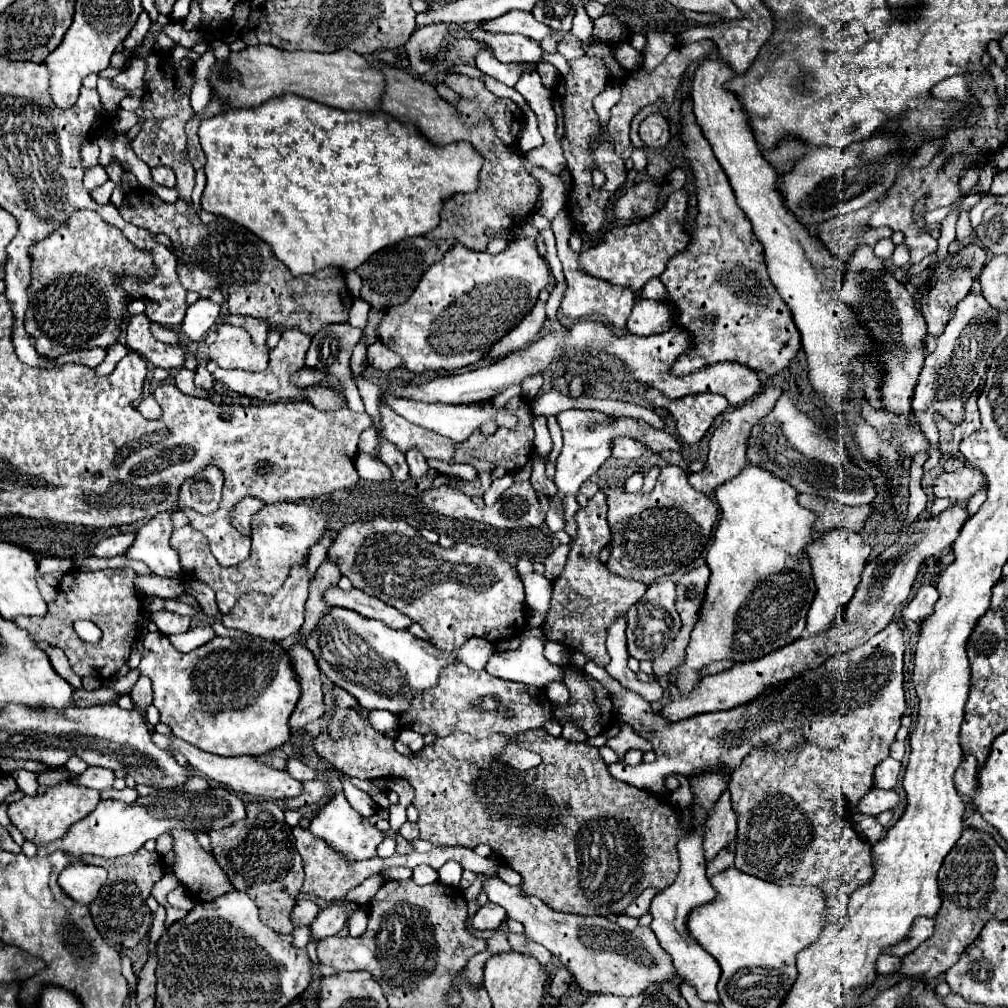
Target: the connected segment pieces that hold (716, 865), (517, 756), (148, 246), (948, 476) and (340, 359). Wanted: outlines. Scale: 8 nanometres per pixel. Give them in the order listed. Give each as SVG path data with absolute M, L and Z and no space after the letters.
M721 850L717 854L717 858L711 864L707 864L707 878L713 878L715 874L719 874L723 870L729 870L731 866L733 866L733 852Z
M507 746L501 754L501 760L517 770L529 770L541 762L538 754L519 749L519 746Z
M109 212L109 222L111 224L115 224L121 232L125 232L125 236L137 246L137 248L143 248L143 250L151 250L153 252L153 260L155 260L155 268L157 268L157 276L155 278L151 278L149 282L139 282L139 280L133 280L133 278L123 278L121 282L123 282L123 288L127 290L127 294L133 298L133 296L137 296L137 298L141 298L143 302L145 302L145 314L149 316L149 320L151 322L159 322L159 324L181 324L181 320L183 320L183 316L185 316L185 310L187 310L187 302L185 302L185 296L187 296L187 292L185 292L185 288L181 288L181 280L179 280L179 276L177 276L177 258L175 258L175 254L171 252L171 250L167 250L163 244L159 244L159 242L155 242L153 240L153 234L149 232L149 230L141 230L141 228L137 228L137 226L133 226L133 224L126 222L121 218L121 216L113 216L111 212Z
M965 466L955 472L941 472L933 482L933 492L939 498L953 500L969 500L973 494L987 486L987 478L983 472Z
M329 324L313 336L305 362L307 368L321 370L329 376L329 380L339 382L353 410L363 410L363 400L353 382L353 372L349 366L353 346L359 342L361 334L361 330L349 324Z

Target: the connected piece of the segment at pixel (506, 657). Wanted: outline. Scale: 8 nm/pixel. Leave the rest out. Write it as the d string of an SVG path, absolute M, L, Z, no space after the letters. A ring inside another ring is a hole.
M531 628L523 636L523 644L513 652L493 652L485 670L501 680L513 680L543 688L551 680L563 680L563 668L553 666L543 656L541 628Z

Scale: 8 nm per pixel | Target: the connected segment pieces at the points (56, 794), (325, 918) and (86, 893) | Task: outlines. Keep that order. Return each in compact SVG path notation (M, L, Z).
M63 782L63 784L55 784L53 788L47 788L45 794L41 796L25 796L19 802L11 802L9 804L9 818L13 824L17 824L17 828L23 832L25 840L39 844L57 840L61 836L67 834L67 830L81 818L85 818L87 814L91 814L97 806L97 802L101 800L99 790L87 788L87 786L79 786L73 782Z
M333 904L333 906L327 906L325 910L321 910L317 914L317 918L313 920L311 924L311 934L313 934L313 940L307 944L307 950L309 950L309 956L313 962L317 962L317 954L315 954L315 942L321 940L321 938L327 938L327 936L333 936L337 934L345 922L349 920L349 912L345 908L345 904Z
M75 860L73 864L69 864L61 872L59 886L75 902L79 902L83 906L89 906L97 898L97 894L99 894L101 886L105 884L105 880L107 880L105 868L87 866L87 864L81 864L81 862Z

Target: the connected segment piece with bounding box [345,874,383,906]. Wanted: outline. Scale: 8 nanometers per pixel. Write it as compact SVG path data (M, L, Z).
M373 874L373 876L369 876L363 884L359 884L359 886L355 886L347 896L345 896L345 900L353 900L355 904L359 904L359 906L367 906L369 904L369 900L373 900L373 896L377 894L377 890L381 888L381 884L383 884L383 878L379 876L379 874Z

